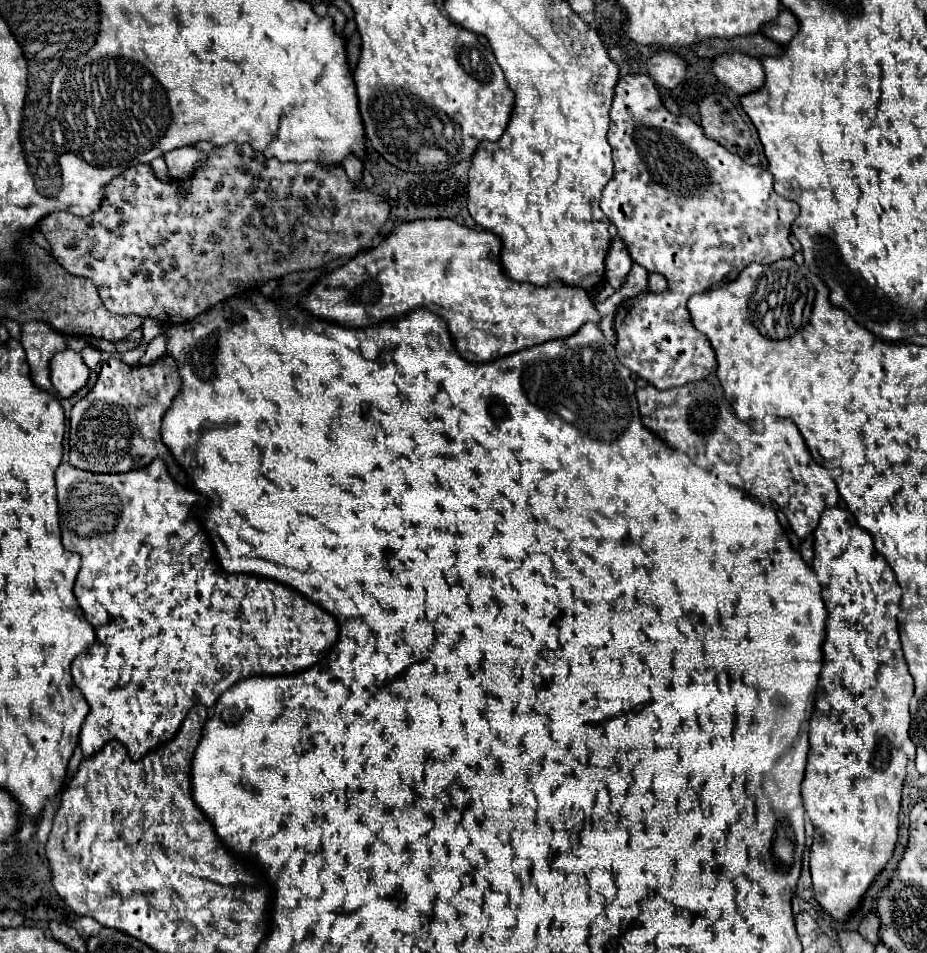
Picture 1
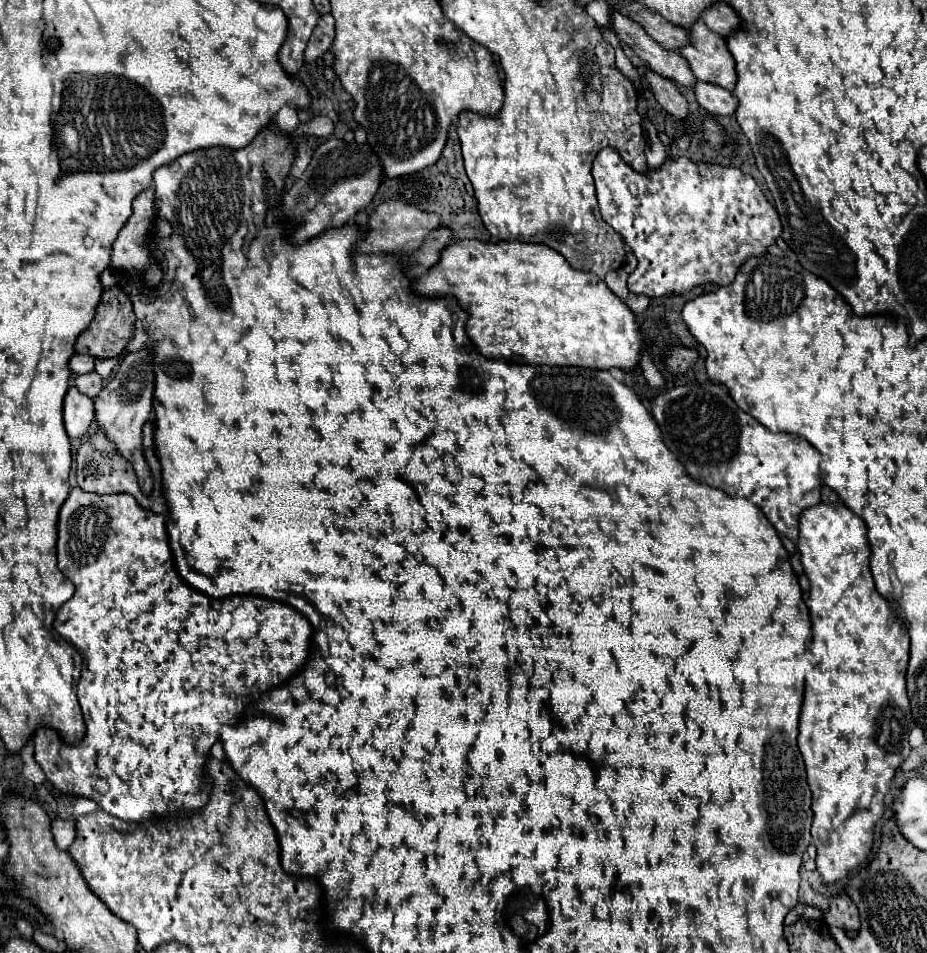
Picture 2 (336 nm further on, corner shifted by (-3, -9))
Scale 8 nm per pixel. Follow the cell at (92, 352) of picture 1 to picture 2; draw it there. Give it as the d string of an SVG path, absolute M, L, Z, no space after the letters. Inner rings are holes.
M89 373L89 375L79 375L75 377L75 383L73 383L83 395L87 397L95 397L99 393L99 389L103 387L103 379L97 375L97 373Z

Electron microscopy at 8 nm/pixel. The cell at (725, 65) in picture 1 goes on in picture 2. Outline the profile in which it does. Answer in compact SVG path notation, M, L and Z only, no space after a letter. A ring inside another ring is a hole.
M701 19L687 27L687 31L691 43L681 47L679 53L687 59L693 75L699 81L733 91L737 83L737 71L735 61L725 45L725 39L709 31Z

